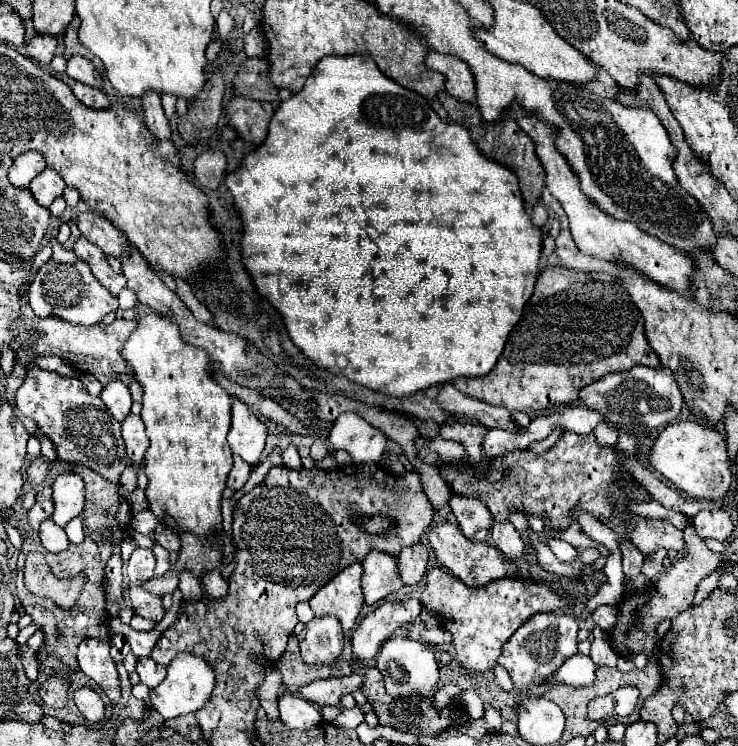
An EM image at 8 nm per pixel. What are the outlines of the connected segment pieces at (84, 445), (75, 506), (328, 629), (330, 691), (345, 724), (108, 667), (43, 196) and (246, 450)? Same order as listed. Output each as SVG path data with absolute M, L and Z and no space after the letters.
M38 366L28 368L24 384L16 392L18 410L32 418L40 432L56 446L58 460L66 464L82 464L106 480L118 484L120 474L128 464L124 442L120 436L120 422L106 410L98 396L90 396L78 376L60 376Z
M66 472L54 480L54 522L66 526L84 510L84 482L78 474Z
M322 616L306 624L298 634L300 654L306 664L330 664L342 654L344 634L338 618Z
M356 672L342 678L316 680L316 682L310 682L308 686L302 686L300 696L318 706L338 706L340 698L344 694L356 692L362 686L362 682L364 682L362 674L356 674Z
M358 708L344 710L344 712L334 720L334 724L340 726L340 728L358 728L362 722L364 722L364 714L362 714Z
M86 638L78 646L78 664L80 670L94 680L104 694L116 702L120 700L120 680L116 672L116 664L110 656L110 644L94 638Z
M46 168L42 174L38 174L30 182L30 192L32 192L34 200L44 208L48 208L58 196L62 196L64 188L66 188L66 184L64 184L62 176L52 168Z
M238 398L232 400L232 426L228 432L228 444L232 452L244 458L248 464L256 464L266 442L266 426L248 410Z

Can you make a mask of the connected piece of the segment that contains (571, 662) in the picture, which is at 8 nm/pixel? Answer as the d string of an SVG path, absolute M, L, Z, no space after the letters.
M574 654L564 662L564 666L550 676L550 680L562 682L566 686L590 686L596 676L594 676L594 662L586 654Z

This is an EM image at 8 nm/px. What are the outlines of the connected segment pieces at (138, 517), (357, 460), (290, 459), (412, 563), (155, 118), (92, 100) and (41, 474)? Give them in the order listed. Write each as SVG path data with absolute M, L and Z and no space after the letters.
M142 510L138 514L132 514L132 520L130 520L130 526L140 532L140 534L150 534L156 526L158 526L158 520L156 516L150 512L150 510Z
M346 412L334 422L328 440L336 450L348 452L354 464L378 464L388 438L384 432L370 426L362 416Z
M290 444L290 446L286 446L284 450L282 450L282 464L284 466L290 466L290 468L300 468L302 464L300 464L300 456L298 456L298 450Z
M420 542L414 546L408 546L406 550L398 554L398 570L400 570L400 578L404 586L412 586L420 582L420 578L426 572L428 560L430 560L430 552Z
M144 94L142 96L142 108L144 108L144 120L148 130L162 140L170 140L170 126L168 126L168 118L164 116L162 104L160 104L160 94Z
M76 82L72 86L72 92L88 108L96 108L98 110L98 108L108 108L110 106L110 100L108 100L108 96L106 96L106 92L102 88L92 88L92 86Z
M38 458L34 460L34 464L30 464L28 468L28 482L32 484L32 488L40 488L44 478L46 478L46 472L48 472L48 462L44 458Z

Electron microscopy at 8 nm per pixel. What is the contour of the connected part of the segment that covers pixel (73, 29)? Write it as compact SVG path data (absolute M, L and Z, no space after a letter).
M78 20L78 22L72 22L72 24L66 28L66 46L68 46L70 52L76 52L76 54L84 54L84 56L88 56L88 58L94 58L94 56L78 42L78 38L76 38L78 24L80 24L80 20Z

